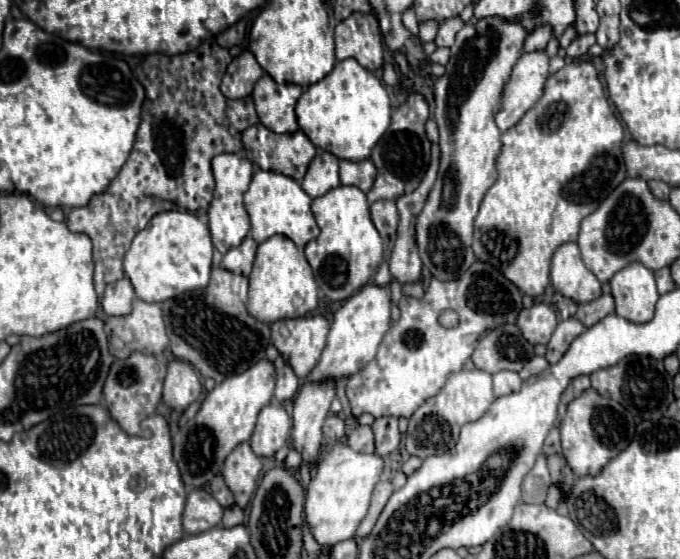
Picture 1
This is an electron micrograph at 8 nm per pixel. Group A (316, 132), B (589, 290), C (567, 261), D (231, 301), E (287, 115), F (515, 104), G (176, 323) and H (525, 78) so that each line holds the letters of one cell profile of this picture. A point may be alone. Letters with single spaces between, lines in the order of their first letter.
A
B C
D G
E
F H

